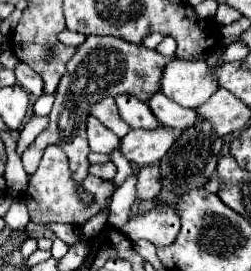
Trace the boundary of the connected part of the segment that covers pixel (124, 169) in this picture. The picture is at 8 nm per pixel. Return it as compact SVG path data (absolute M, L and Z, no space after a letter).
M117 149L115 153L111 153L111 161L117 165L117 175L115 175L113 183L115 183L117 187L121 187L121 183L123 183L127 177L133 175L133 167L131 167L131 163L121 155L119 149Z

